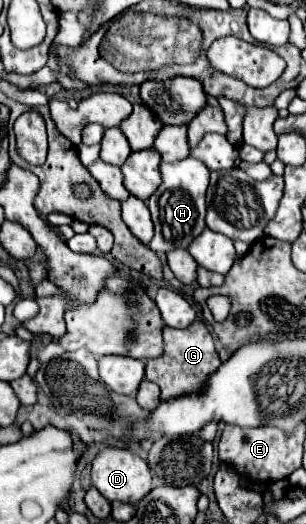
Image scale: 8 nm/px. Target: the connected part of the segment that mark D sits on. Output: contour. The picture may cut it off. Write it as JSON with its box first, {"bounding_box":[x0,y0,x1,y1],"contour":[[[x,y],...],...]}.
{"bounding_box":[91,447,151,505],"contour":[[[107,447],[103,449],[91,469],[91,481],[93,487],[107,499],[107,501],[121,501],[135,505],[139,499],[143,499],[151,491],[151,471],[145,459],[141,459],[135,451],[125,447]]]}

